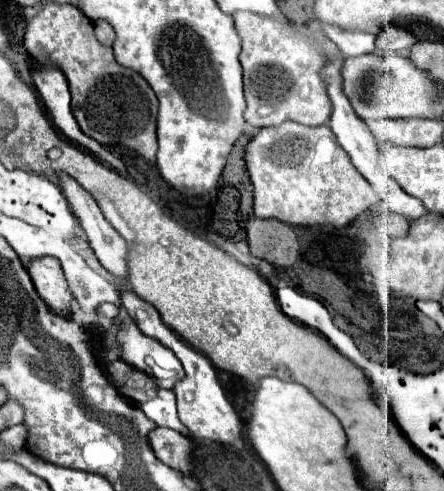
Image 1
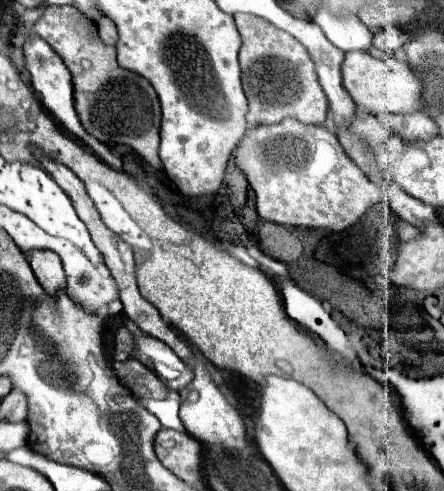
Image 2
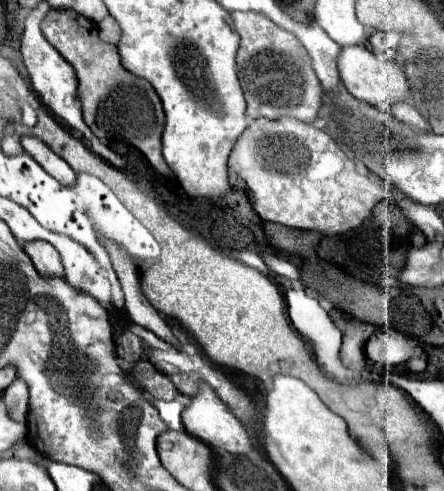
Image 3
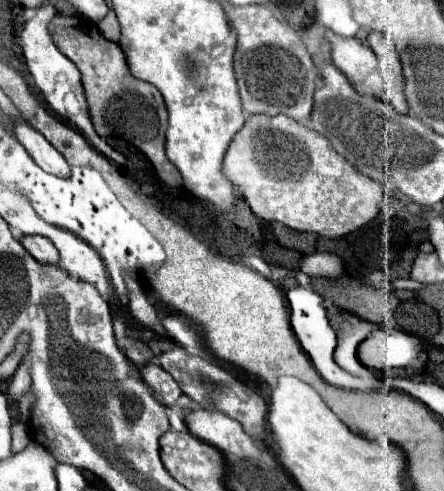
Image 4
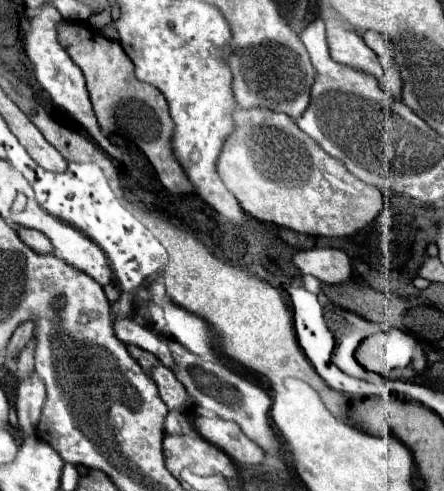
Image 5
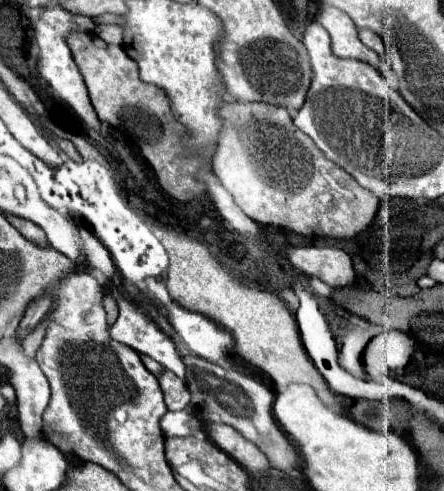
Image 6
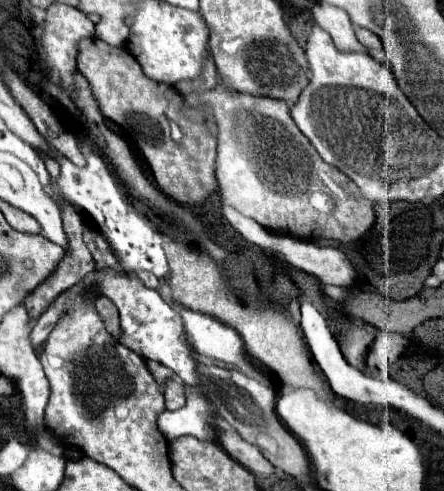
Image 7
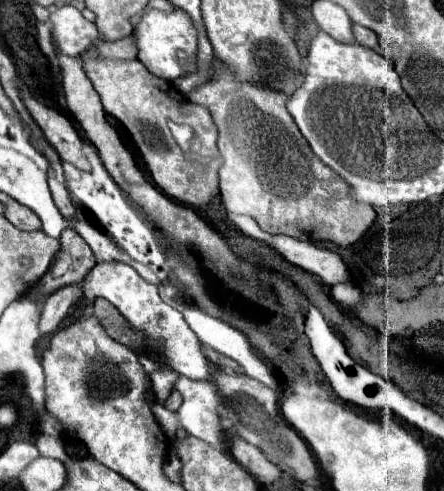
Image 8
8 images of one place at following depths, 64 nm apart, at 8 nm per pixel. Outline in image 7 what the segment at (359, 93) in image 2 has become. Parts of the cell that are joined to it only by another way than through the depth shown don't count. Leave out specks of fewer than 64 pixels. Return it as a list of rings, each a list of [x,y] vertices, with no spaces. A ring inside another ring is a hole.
[[[320,2],[314,6],[312,14],[316,24],[320,24],[320,28],[332,36],[334,46],[340,52],[366,52],[366,48],[356,40],[350,16],[342,8]]]

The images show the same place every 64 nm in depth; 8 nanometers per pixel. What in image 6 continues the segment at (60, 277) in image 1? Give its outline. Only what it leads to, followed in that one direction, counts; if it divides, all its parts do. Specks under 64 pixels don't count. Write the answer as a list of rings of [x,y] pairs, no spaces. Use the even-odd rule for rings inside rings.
[[[8,216],[8,218],[10,218],[10,222],[12,222],[12,226],[14,226],[20,234],[24,234],[26,240],[36,242],[36,246],[48,246],[48,240],[46,240],[42,228],[38,228],[36,224],[32,224],[32,222],[28,222],[28,220],[16,218],[16,216]]]

